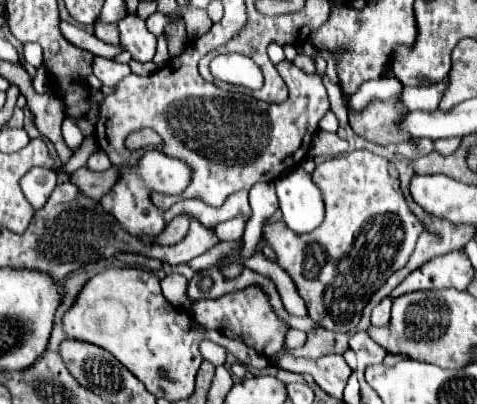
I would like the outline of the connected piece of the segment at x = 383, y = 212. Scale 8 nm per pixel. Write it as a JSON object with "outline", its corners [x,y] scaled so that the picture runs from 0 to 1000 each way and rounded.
{"outline":[[[738,374],[725,389],[700,389],[671,403],[658,423],[658,448],[675,468],[683,498],[683,537],[658,577],[621,582],[595,547],[549,552],[549,592],[579,626],[579,651],[608,681],[625,730],[637,740],[646,785],[688,819],[734,824],[746,814],[776,730],[792,720],[826,671],[843,666],[855,651],[872,592],[885,572],[885,552],[860,522],[843,483],[839,448],[818,438],[813,403],[813,394],[792,389],[776,374]]]}

